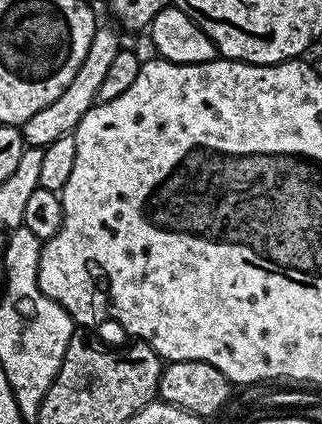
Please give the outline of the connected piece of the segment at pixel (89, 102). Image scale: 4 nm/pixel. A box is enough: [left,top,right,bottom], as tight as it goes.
[22,25,121,148]

